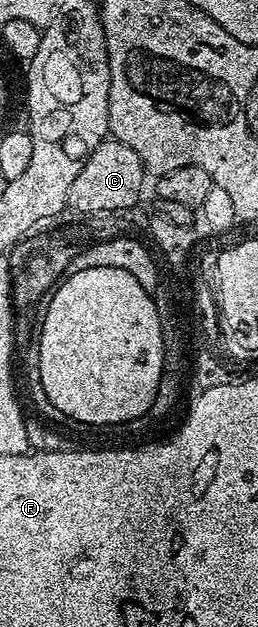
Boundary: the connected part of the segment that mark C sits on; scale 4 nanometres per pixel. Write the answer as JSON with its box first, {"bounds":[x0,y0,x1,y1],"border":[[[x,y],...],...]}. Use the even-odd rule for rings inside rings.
{"bounds":[67,138,143,214],"border":[[[114,138],[102,140],[83,161],[77,178],[73,178],[73,186],[67,195],[68,205],[72,209],[75,207],[79,214],[122,213],[122,208],[129,207],[138,198],[143,176],[143,164],[129,146]]]}

